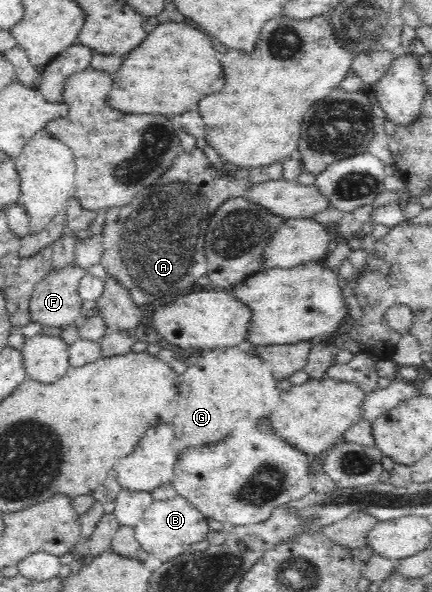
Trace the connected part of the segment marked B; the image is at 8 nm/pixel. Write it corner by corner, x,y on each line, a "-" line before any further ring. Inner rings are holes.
179,494
168,500
152,502
142,520
135,526
135,539
141,544
142,550
166,562
189,552
193,544
206,540
210,531
210,524
202,511
194,507
194,503
185,496

